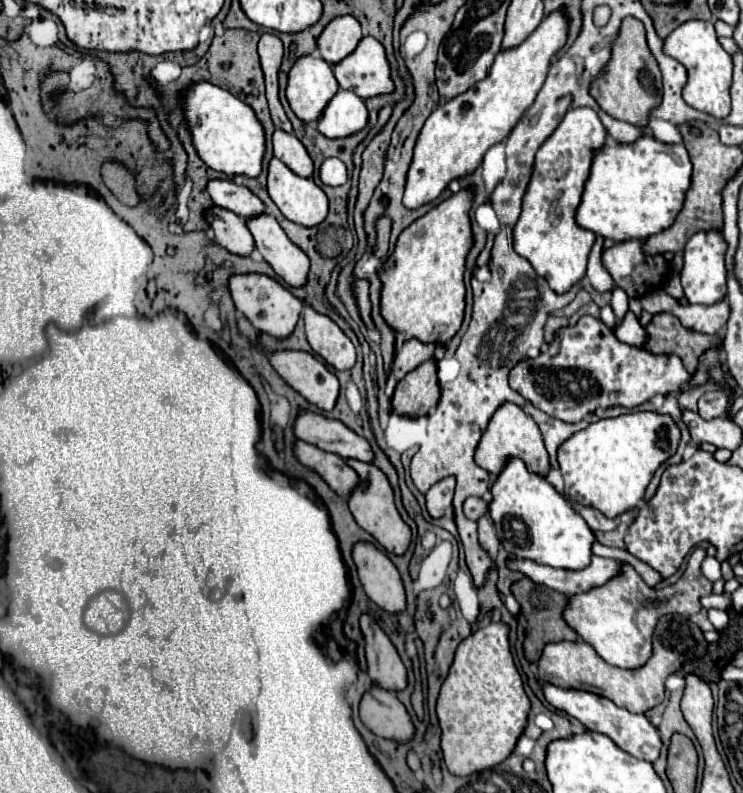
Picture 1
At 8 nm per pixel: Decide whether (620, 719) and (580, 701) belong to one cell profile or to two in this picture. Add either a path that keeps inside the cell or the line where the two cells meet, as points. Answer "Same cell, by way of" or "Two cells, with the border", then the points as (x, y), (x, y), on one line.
Same cell, by way of (600, 711)

